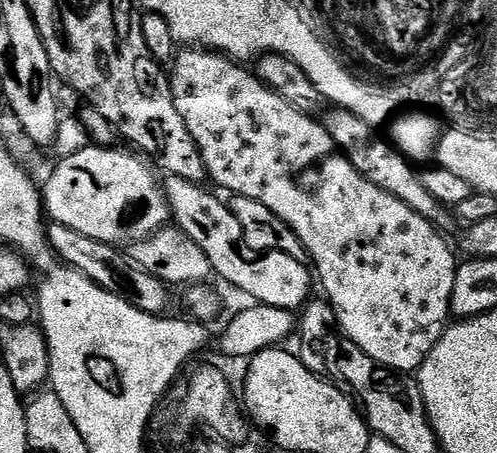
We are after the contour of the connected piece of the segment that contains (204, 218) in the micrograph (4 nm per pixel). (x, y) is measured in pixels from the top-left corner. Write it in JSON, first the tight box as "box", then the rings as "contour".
{"box":[166,178,313,311],"contour":[[[180,178],[166,179],[167,202],[171,206],[174,225],[197,240],[205,256],[209,256],[209,264],[216,275],[220,274],[225,281],[232,282],[251,300],[273,308],[302,311],[312,297],[313,274],[308,263],[293,260],[293,256],[285,256],[285,252],[249,248],[249,244],[245,244],[241,224],[237,224],[237,216],[233,216],[230,205],[222,202],[217,195],[210,194],[207,188],[206,185]]]}

